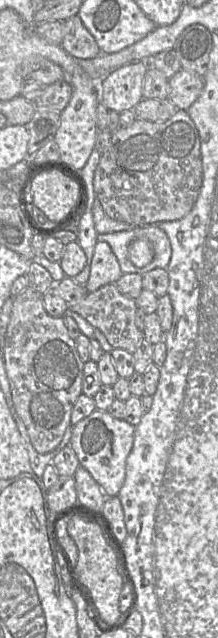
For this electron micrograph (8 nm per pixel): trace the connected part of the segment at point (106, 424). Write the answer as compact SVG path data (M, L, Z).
M96 409L73 426L70 446L84 467L100 485L106 497L118 497L126 478L126 463L133 448L135 426L114 418L106 410Z

